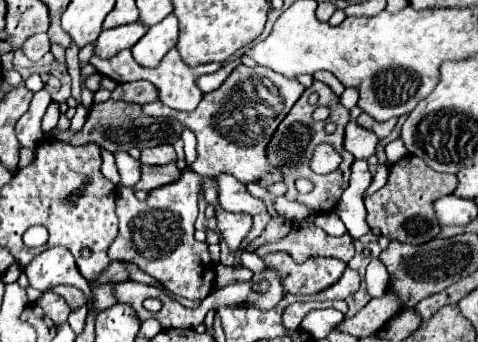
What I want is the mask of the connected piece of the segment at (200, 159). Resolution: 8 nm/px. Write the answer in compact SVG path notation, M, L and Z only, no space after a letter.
M237 65L219 89L203 95L203 101L197 105L195 111L175 111L157 101L143 105L143 113L147 113L149 117L175 117L197 135L197 159L190 166L195 173L201 173L205 177L231 173L241 183L261 181L261 185L267 187L275 181L281 181L283 177L279 169L267 163L265 147L277 125L285 119L285 115L291 111L303 91L305 87L299 81L271 73L271 69L263 69L261 65Z

